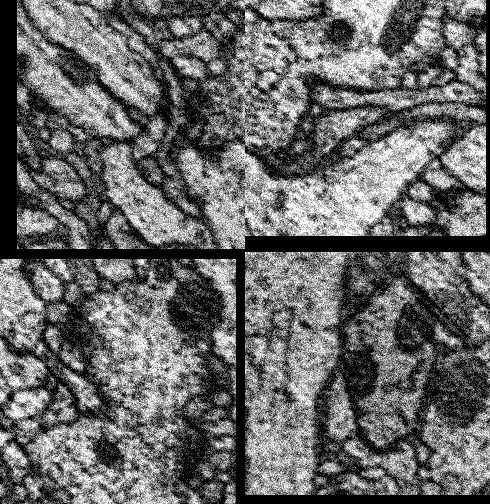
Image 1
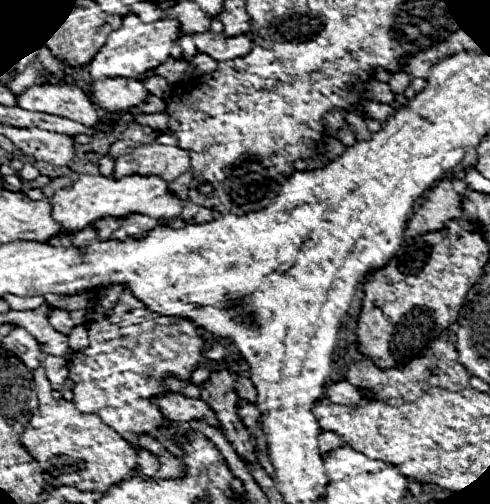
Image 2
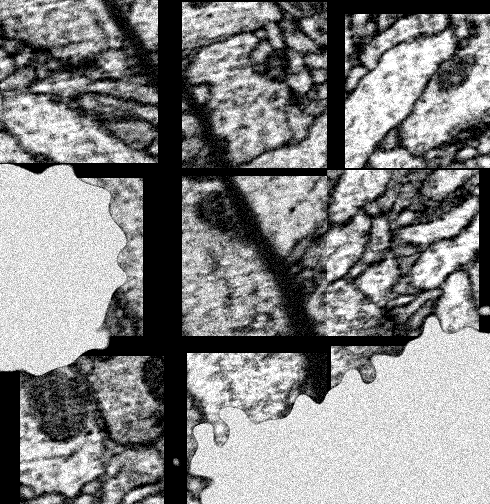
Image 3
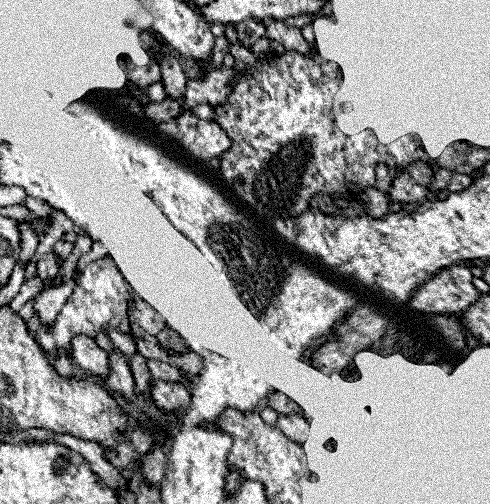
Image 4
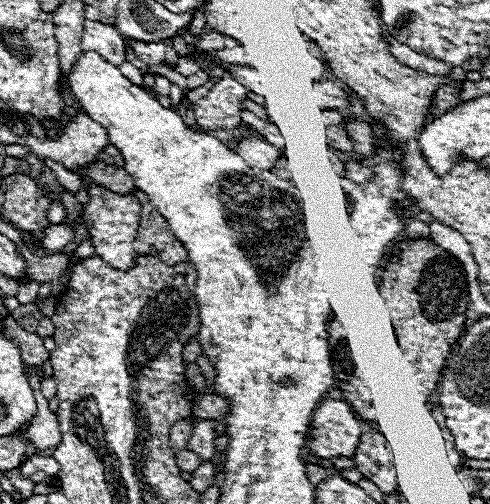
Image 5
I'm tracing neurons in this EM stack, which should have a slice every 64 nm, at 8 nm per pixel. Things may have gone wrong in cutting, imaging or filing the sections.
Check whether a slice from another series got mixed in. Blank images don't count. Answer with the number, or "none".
none

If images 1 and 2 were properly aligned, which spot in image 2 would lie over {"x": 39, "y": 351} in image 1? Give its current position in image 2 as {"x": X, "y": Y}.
{"x": 180, "y": 44}

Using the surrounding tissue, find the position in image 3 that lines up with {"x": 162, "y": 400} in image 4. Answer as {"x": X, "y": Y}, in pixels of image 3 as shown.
{"x": 145, "y": 126}

